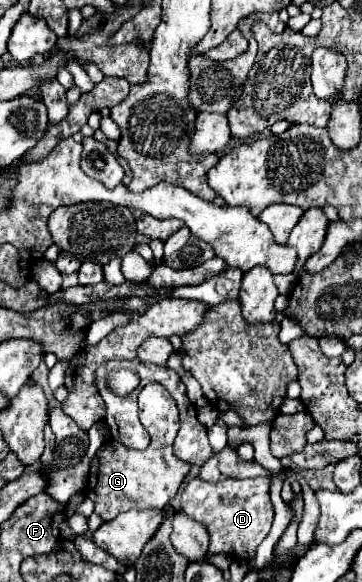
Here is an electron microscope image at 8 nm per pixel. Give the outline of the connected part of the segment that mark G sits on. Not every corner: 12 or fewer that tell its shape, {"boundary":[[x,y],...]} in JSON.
{"boundary":[[166,387],[138,395],[144,451],[106,441],[84,493],[104,521],[162,509],[190,465],[172,453],[178,409]]}

